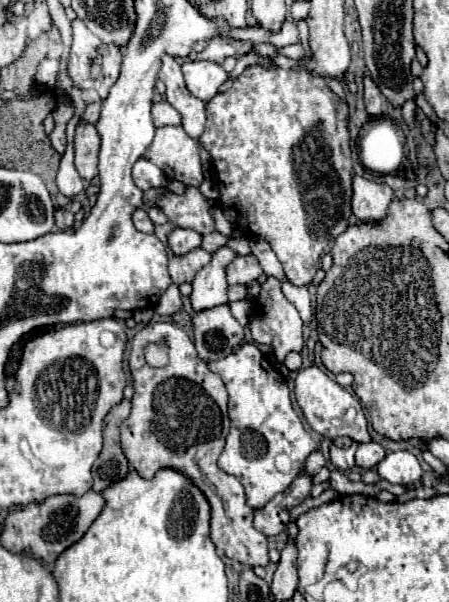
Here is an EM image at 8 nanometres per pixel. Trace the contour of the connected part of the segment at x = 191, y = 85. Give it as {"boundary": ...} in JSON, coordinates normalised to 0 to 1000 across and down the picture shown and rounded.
{"boundary":[[[434,100],[434,103],[408,103],[408,123],[412,123],[412,140],[416,150],[461,169],[474,163],[488,150],[492,140],[506,136],[510,123],[479,103],[461,100]]]}

